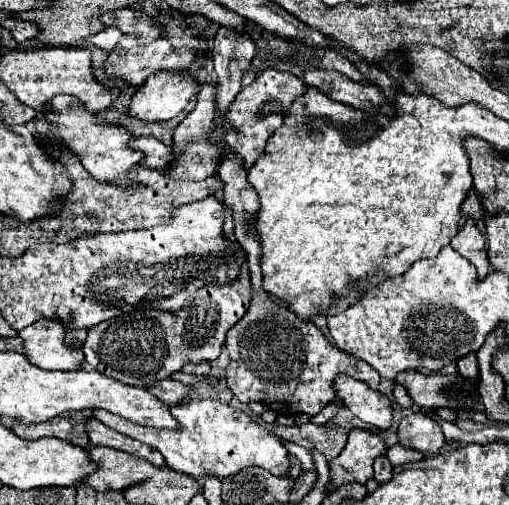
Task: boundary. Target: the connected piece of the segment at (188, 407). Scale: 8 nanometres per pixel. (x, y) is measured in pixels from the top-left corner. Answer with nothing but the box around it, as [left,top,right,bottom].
[87,400,289,478]

